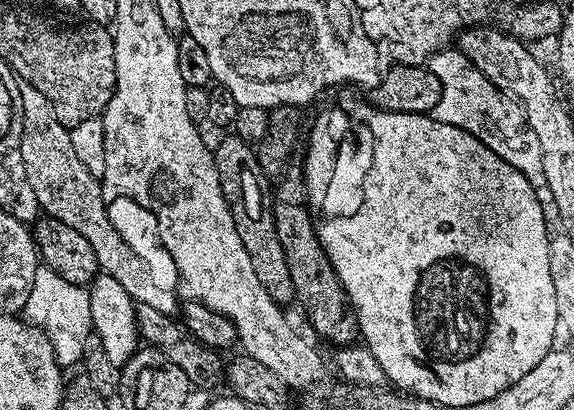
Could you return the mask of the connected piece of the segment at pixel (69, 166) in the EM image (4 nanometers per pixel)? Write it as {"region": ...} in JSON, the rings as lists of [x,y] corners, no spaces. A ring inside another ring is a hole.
{"region":[[[19,83],[17,87],[16,100],[20,105],[20,120],[22,116],[20,158],[23,159],[24,174],[31,183],[39,209],[45,215],[64,222],[64,226],[76,230],[81,237],[86,238],[92,250],[96,252],[99,269],[105,275],[116,278],[116,282],[120,282],[120,286],[128,290],[135,304],[152,306],[161,312],[177,313],[180,308],[179,297],[173,291],[160,290],[149,281],[150,274],[144,262],[120,238],[120,234],[109,221],[106,213],[107,201],[102,199],[99,177],[93,176],[88,166],[84,166],[84,162],[76,158],[76,150],[72,150],[70,129],[56,122],[52,114],[52,106],[48,98],[40,94],[40,90],[24,83]],[[20,103],[22,103],[22,108]]]}

